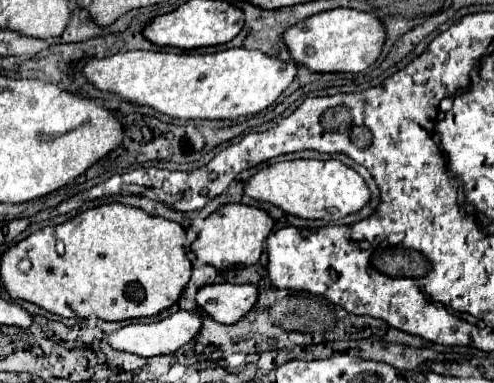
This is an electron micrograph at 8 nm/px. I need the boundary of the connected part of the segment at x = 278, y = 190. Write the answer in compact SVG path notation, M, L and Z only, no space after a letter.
M291 160L277 162L259 170L245 184L245 194L275 204L287 214L307 218L307 220L327 220L335 222L347 214L359 212L371 200L371 190L365 180L349 166L339 160Z

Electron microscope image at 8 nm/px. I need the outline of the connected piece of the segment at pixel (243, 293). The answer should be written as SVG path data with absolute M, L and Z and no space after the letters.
M211 284L197 292L199 310L215 322L235 324L255 306L259 288L255 284Z

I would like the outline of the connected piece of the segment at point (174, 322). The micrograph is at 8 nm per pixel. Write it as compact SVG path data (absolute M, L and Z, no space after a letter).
M179 310L175 314L171 314L165 320L159 322L137 322L137 324L129 324L113 334L109 334L109 344L115 350L121 352L129 352L129 354L139 354L139 356L161 356L161 354L175 354L181 346L189 344L203 326L203 314L201 312L189 312L189 310Z

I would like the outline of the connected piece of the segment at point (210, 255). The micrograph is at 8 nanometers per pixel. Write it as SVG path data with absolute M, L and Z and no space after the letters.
M225 204L217 212L213 212L201 226L197 242L193 242L193 252L197 258L205 264L215 266L217 270L223 268L243 268L249 264L255 264L263 250L265 250L265 240L271 234L275 226L275 220L271 218L269 212L255 208L255 206L245 206L245 204Z

